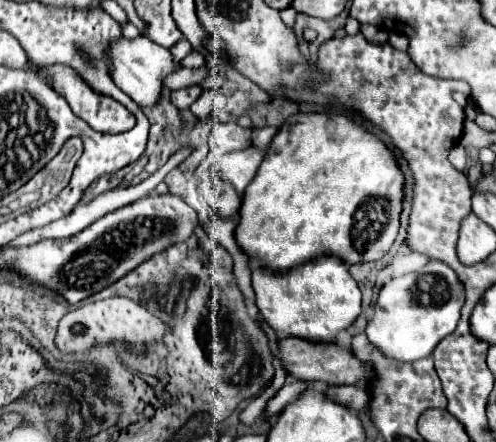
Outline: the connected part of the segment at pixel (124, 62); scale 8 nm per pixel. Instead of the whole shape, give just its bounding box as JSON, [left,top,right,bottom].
[107,36,177,106]

